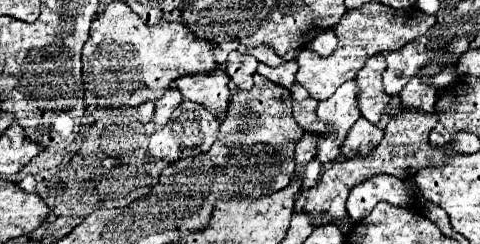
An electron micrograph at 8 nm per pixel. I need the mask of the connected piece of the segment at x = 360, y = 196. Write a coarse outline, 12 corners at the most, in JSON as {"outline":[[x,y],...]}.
{"outline":[[386,174],[350,190],[348,216],[360,222],[386,200],[418,210],[402,180]]}

